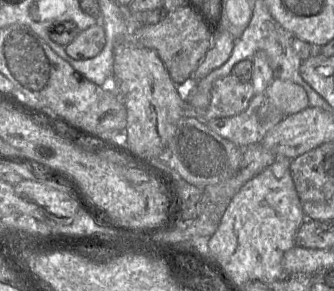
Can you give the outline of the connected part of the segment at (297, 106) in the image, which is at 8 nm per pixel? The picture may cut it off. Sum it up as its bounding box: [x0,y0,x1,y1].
[264,79,309,116]

